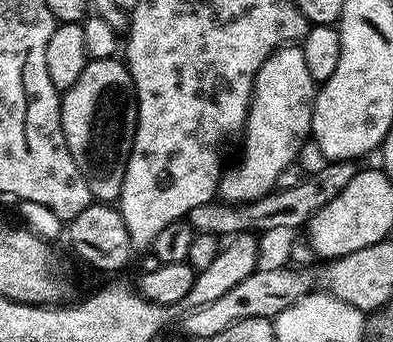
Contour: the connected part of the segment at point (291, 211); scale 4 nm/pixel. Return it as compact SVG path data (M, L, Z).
M330 161L322 164L322 169L310 172L299 183L299 187L277 189L257 201L246 201L239 205L230 205L220 199L214 199L195 207L188 215L188 223L194 234L213 233L219 239L228 238L236 233L262 231L273 227L289 227L294 231L308 226L310 219L331 199L335 199L351 183L357 174L358 166L351 161Z

